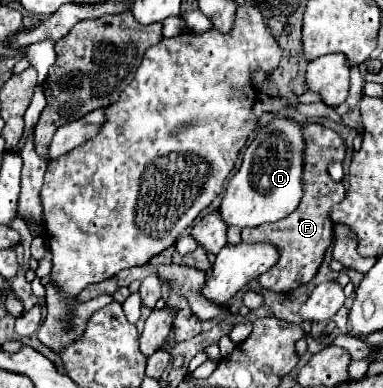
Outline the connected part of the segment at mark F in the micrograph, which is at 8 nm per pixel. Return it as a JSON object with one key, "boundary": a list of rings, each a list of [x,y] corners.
{"boundary":[[[306,124],[304,134],[308,134],[308,154],[306,154],[306,166],[304,166],[304,198],[300,206],[288,216],[278,222],[260,224],[256,228],[244,228],[242,240],[244,242],[272,242],[274,246],[280,246],[280,262],[272,266],[266,274],[258,278],[262,288],[274,290],[274,292],[288,292],[294,290],[300,284],[306,284],[314,278],[326,248],[332,242],[334,222],[330,218],[330,212],[334,206],[338,206],[346,190],[342,182],[334,182],[328,174],[328,166],[332,162],[344,162],[346,156],[346,142],[340,138],[338,132],[332,128],[326,128],[322,124]]]}

